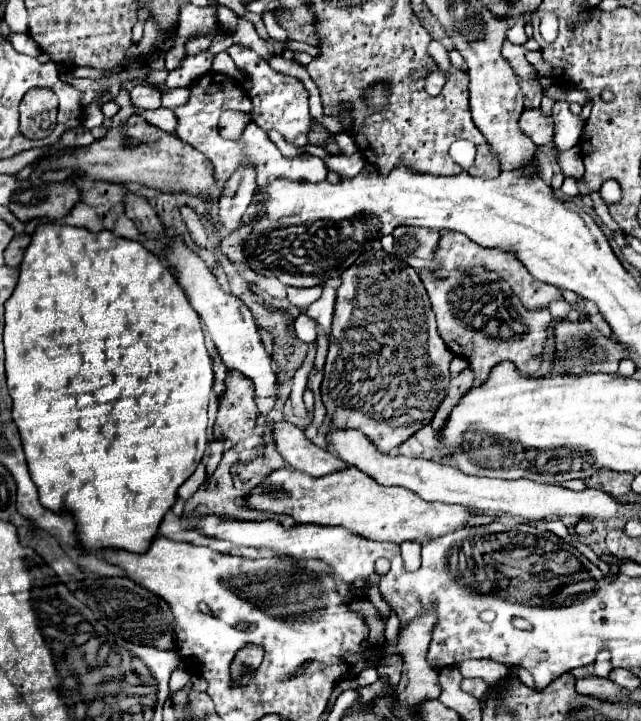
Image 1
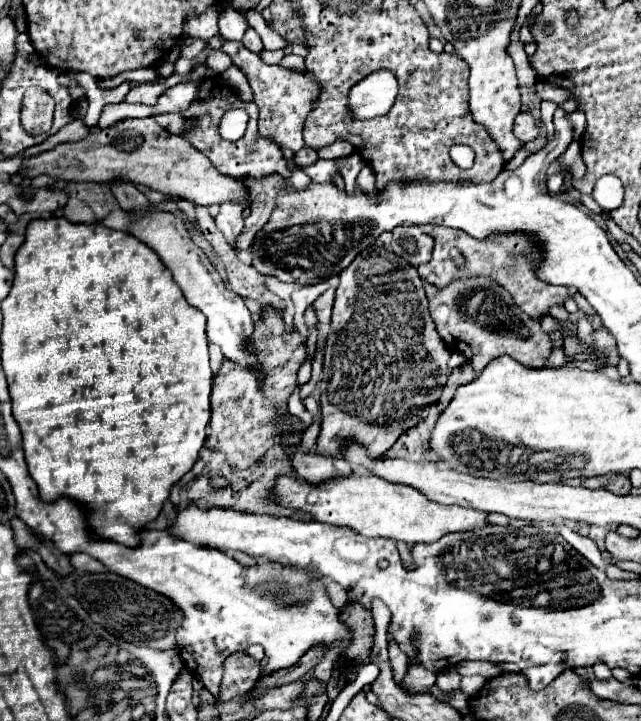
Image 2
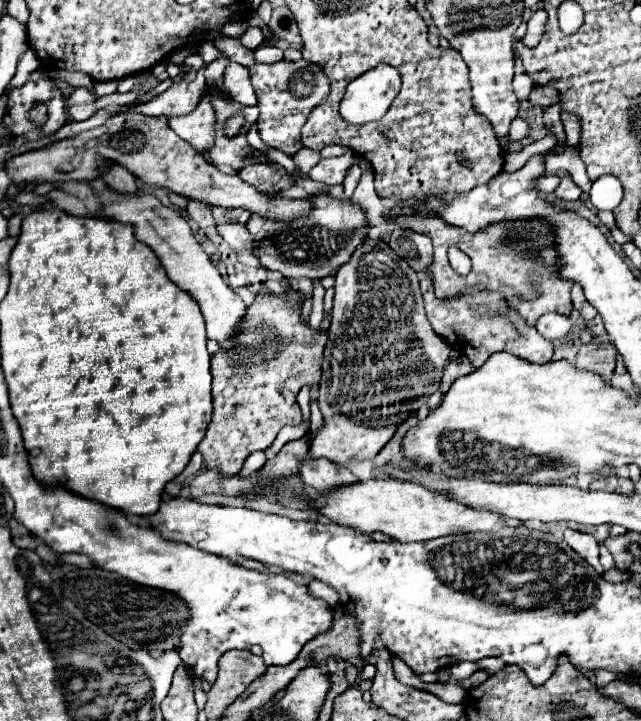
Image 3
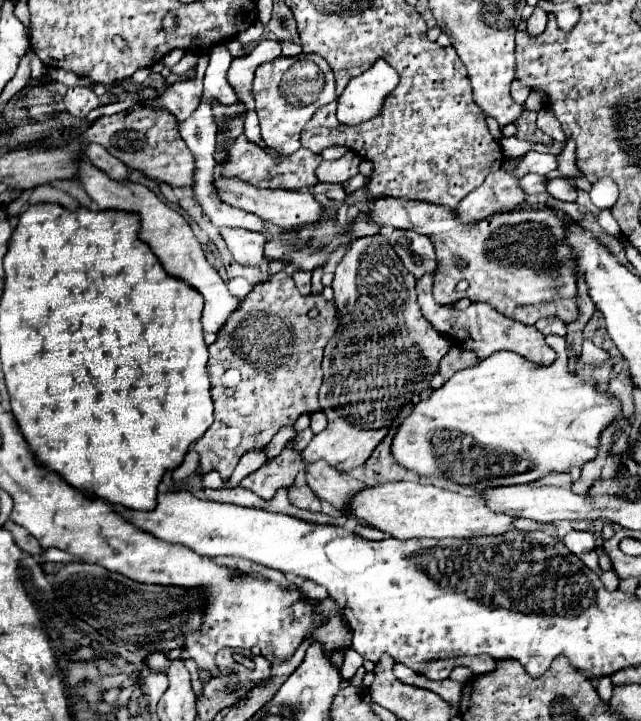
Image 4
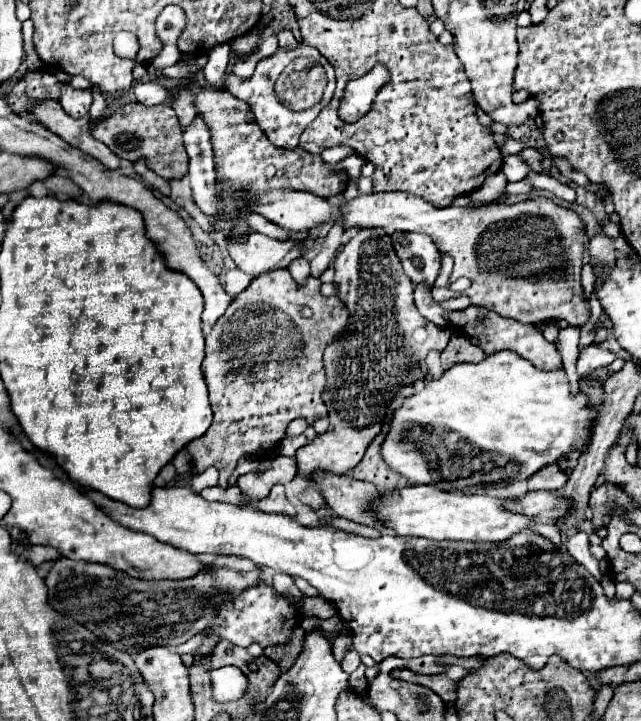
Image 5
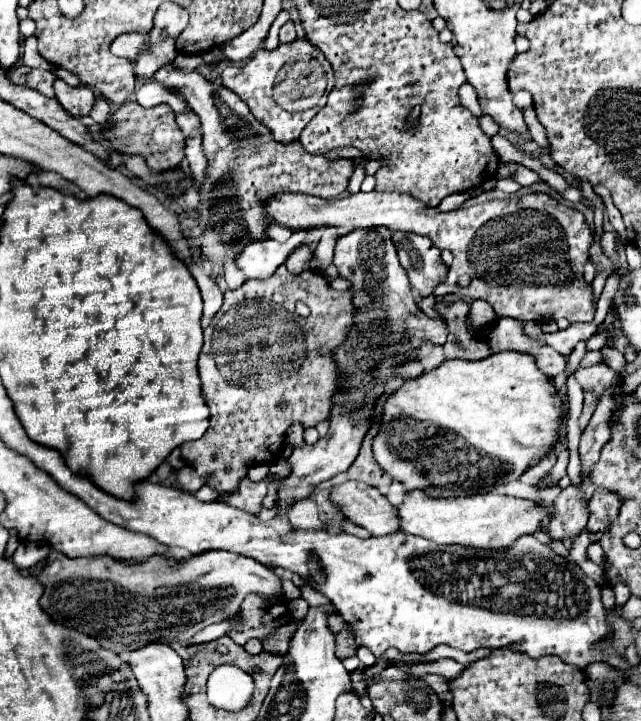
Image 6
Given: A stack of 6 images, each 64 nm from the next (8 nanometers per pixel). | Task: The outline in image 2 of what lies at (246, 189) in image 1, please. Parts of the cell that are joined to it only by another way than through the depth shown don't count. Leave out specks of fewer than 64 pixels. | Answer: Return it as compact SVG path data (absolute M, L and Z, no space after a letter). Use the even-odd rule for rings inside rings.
M222 204L218 208L216 226L224 234L224 238L226 238L228 244L234 244L236 238L242 234L242 226L244 226L242 210L244 208L246 206L242 206L242 204Z

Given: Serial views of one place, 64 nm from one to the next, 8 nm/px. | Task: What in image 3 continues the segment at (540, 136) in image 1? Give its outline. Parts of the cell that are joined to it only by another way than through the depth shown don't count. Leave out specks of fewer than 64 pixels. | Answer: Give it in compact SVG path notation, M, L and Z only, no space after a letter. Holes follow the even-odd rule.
M516 118L516 124L510 126L510 138L512 140L522 140L528 134L528 124L520 118Z

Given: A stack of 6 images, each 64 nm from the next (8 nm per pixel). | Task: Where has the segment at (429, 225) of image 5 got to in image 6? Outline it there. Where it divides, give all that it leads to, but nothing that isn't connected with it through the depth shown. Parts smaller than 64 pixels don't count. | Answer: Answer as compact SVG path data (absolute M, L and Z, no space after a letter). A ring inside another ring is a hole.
M358 192L342 200L322 200L308 194L280 194L278 198L268 200L268 218L290 228L316 228L316 226L344 226L348 230L368 228L368 226L386 226L390 230L414 232L428 236L434 246L440 250L450 250L454 254L454 262L450 266L448 278L442 286L434 290L434 294L456 294L466 300L486 300L492 304L498 316L510 316L516 320L534 320L534 322L550 322L566 318L570 322L592 322L596 314L592 284L584 280L584 264L588 262L588 250L594 242L594 232L584 220L582 212L560 204L548 194L532 192L524 194L516 200L488 200L484 204L476 204L470 208L458 208L452 212L438 212L410 194L400 192ZM468 274L470 284L458 286L458 278Z

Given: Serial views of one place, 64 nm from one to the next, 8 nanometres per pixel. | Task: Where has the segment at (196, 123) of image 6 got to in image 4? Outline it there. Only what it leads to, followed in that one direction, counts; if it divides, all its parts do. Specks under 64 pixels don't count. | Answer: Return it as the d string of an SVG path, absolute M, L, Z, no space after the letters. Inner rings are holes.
M202 54L198 60L198 66L196 66L196 78L174 82L158 96L158 100L152 102L152 106L164 106L180 122L190 118L202 98L202 78L204 78L206 66L208 66L208 56Z

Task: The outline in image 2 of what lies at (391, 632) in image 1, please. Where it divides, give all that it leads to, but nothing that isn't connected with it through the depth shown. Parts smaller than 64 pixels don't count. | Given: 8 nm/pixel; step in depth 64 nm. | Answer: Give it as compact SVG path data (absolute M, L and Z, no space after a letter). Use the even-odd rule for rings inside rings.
M387 636L387 641L389 644L390 662L392 662L392 670L394 670L394 680L398 684L402 684L402 680L406 676L406 670L408 670L408 658L404 658L398 652L399 647L391 636Z

